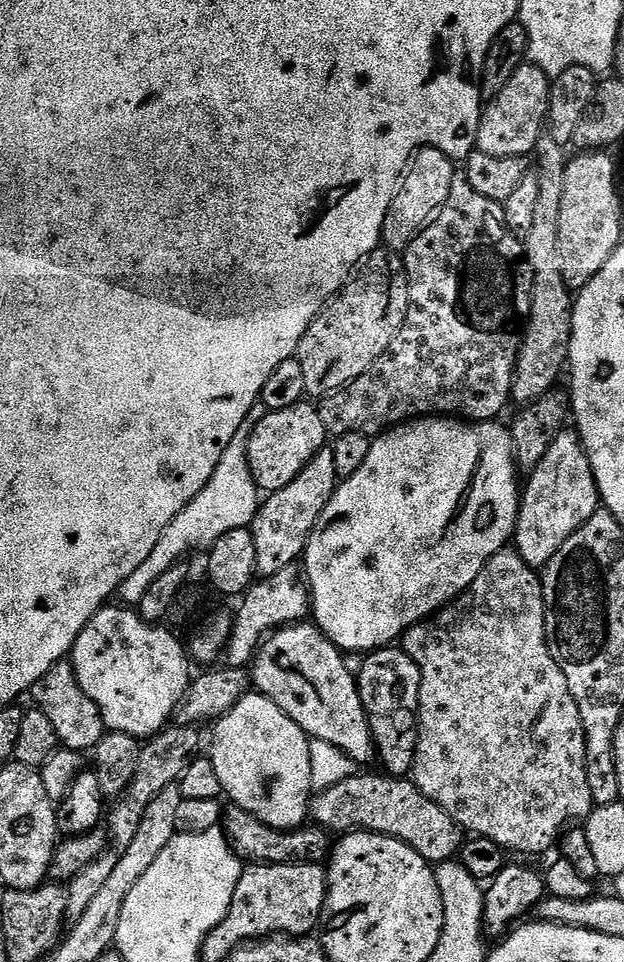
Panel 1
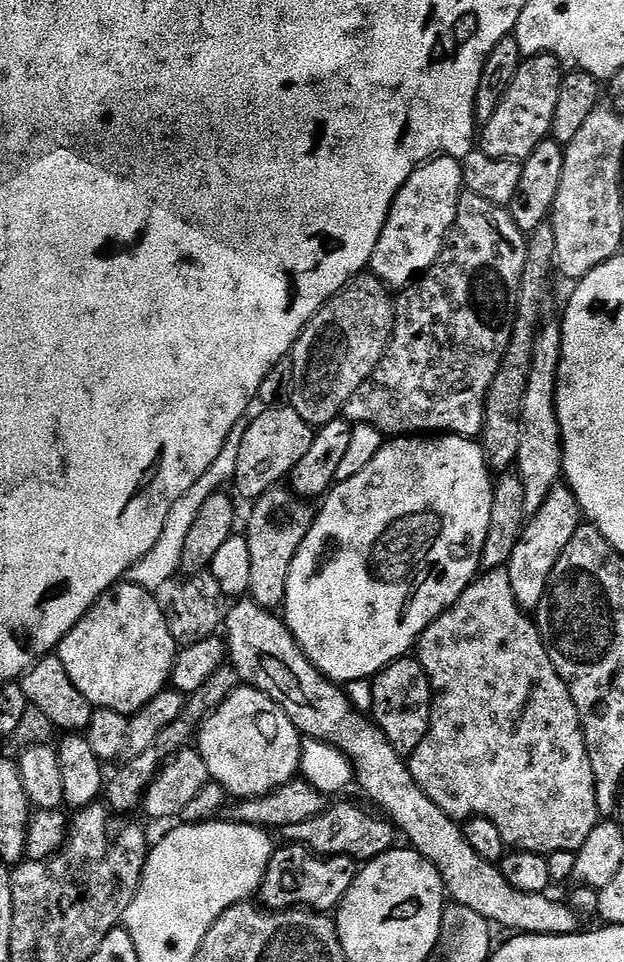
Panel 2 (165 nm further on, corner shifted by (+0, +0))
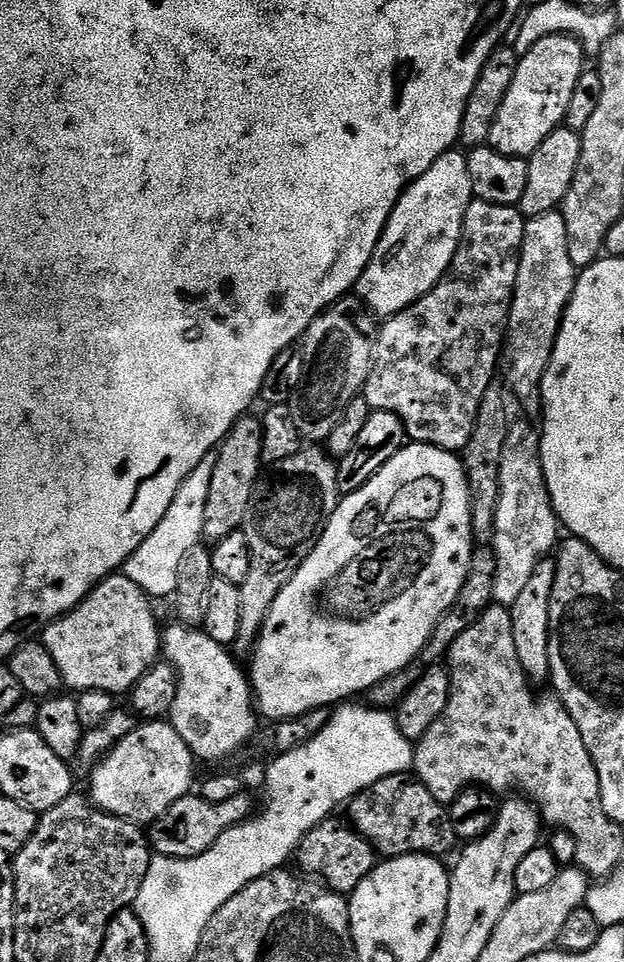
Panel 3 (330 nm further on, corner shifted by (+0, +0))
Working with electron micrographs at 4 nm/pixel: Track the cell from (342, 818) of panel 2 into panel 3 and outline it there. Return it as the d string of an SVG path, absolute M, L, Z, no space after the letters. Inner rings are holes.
M399 772L374 782L366 790L352 797L350 823L362 833L381 857L444 855L457 847L456 831L450 822L448 808L434 798L434 794L421 780Z

